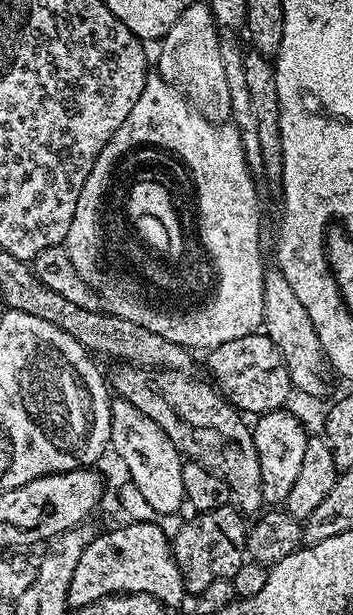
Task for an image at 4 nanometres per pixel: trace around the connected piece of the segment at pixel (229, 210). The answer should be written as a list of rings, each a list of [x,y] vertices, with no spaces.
[[[149,77],[142,89],[142,99],[136,102],[134,109],[130,109],[130,117],[126,117],[125,123],[120,126],[120,131],[114,133],[114,137],[108,143],[131,150],[134,146],[143,147],[145,145],[156,148],[156,141],[158,141],[158,149],[173,150],[180,161],[194,169],[200,190],[203,214],[208,222],[208,244],[214,249],[219,267],[224,270],[223,273],[219,274],[221,291],[219,292],[219,299],[216,299],[216,304],[208,306],[204,310],[205,316],[202,319],[192,318],[190,321],[176,321],[167,326],[166,334],[169,339],[174,339],[178,345],[189,349],[197,347],[201,353],[207,353],[218,345],[226,345],[227,339],[238,341],[238,337],[255,335],[258,329],[263,328],[264,309],[262,301],[264,274],[266,272],[264,255],[260,252],[260,199],[256,196],[256,183],[251,179],[254,177],[253,172],[248,169],[236,171],[235,165],[228,160],[228,155],[224,152],[223,141],[216,139],[214,132],[206,131],[204,129],[206,127],[203,126],[204,122],[202,113],[196,111],[192,106],[186,105],[183,92],[176,87],[169,87],[164,79],[159,78],[155,81]]]

